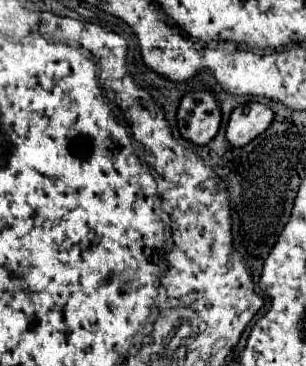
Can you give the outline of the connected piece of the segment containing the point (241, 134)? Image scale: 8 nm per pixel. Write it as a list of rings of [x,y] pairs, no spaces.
[[[250,102],[238,106],[232,112],[230,122],[226,126],[226,140],[232,146],[244,146],[256,136],[260,136],[270,124],[272,124],[272,110],[266,108],[264,104]]]

